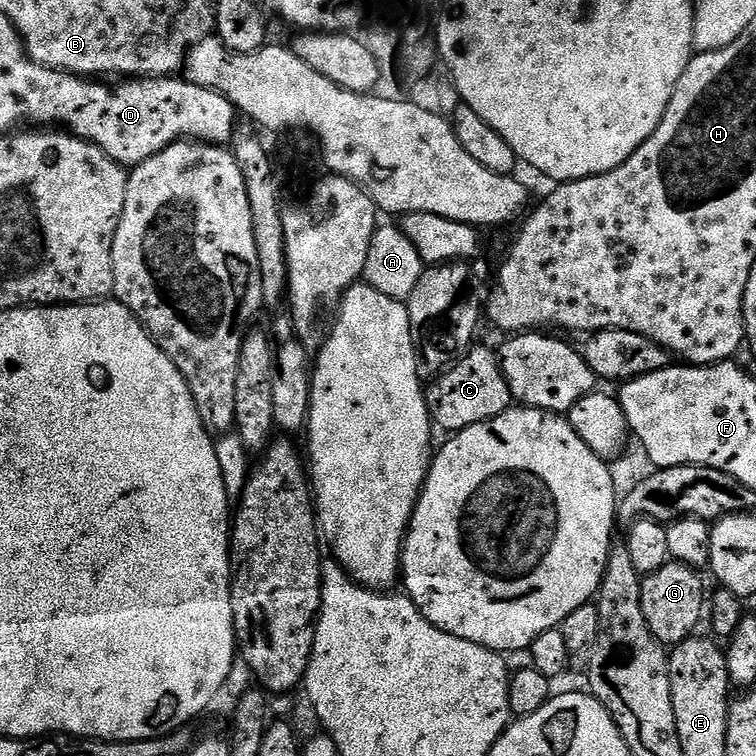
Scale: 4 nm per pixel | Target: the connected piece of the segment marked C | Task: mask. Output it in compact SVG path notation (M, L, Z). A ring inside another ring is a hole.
M473 347L471 352L467 352L464 357L459 360L453 368L449 368L447 372L441 372L435 377L436 380L426 392L428 401L428 413L432 416L433 425L437 429L445 428L448 434L455 434L466 430L470 426L474 426L478 422L486 422L490 418L494 418L498 414L502 414L508 408L513 407L512 391L508 388L506 378L500 369L500 358L495 351L492 352L488 348Z

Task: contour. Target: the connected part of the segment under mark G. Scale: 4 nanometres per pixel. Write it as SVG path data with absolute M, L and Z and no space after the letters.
M669 562L662 570L654 570L640 581L642 594L642 615L646 617L646 626L650 626L650 634L665 646L681 644L697 631L700 619L706 616L706 600L704 604L704 580L697 569Z

